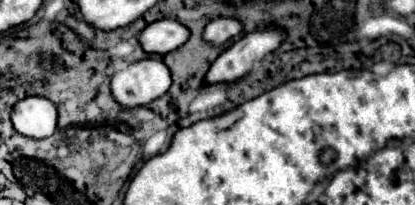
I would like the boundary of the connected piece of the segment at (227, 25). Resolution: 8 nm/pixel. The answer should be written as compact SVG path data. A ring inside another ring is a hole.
M216 18L216 20L206 24L204 40L210 42L212 46L222 46L228 40L232 40L234 36L238 36L240 32L242 32L242 24L238 24L238 20L234 20L234 18Z

